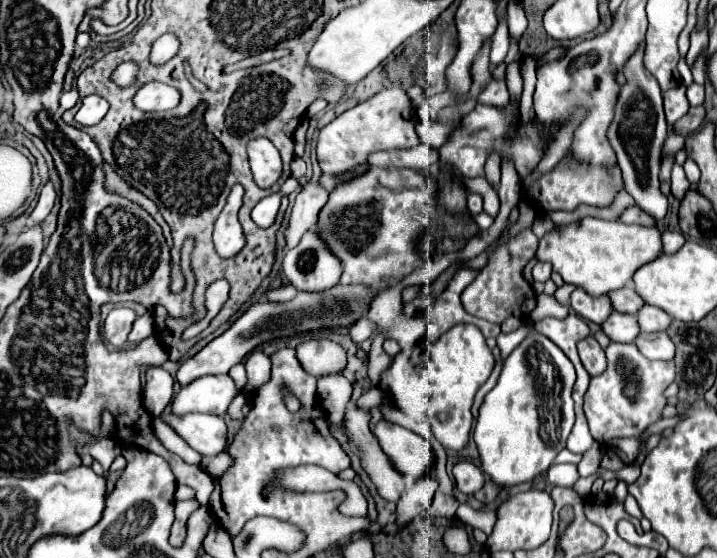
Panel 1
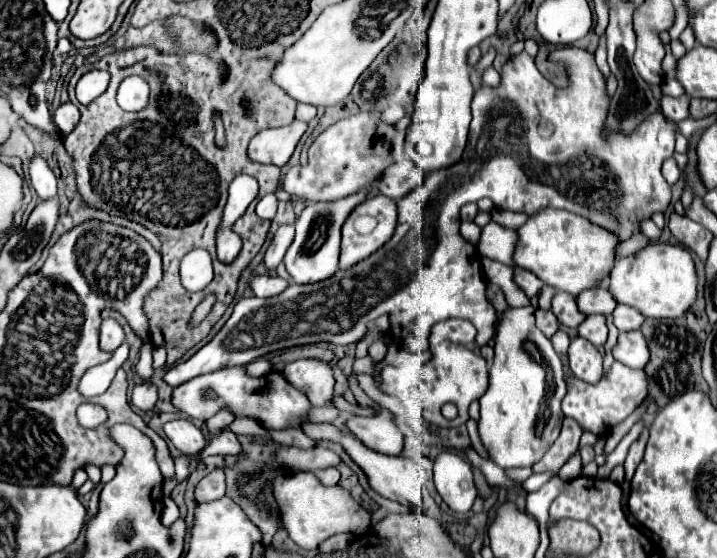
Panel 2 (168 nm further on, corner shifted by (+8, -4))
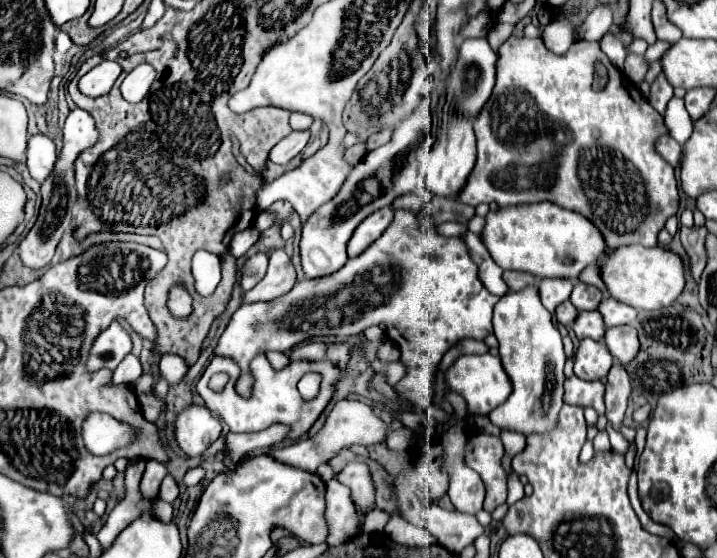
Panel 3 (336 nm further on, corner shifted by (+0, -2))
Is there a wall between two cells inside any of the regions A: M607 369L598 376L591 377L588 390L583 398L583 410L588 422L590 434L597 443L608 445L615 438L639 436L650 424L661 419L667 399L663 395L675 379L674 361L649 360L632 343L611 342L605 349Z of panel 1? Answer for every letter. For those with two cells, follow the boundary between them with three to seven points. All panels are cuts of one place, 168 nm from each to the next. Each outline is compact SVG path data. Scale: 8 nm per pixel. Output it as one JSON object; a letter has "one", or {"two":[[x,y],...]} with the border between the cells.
{"A":"one"}

